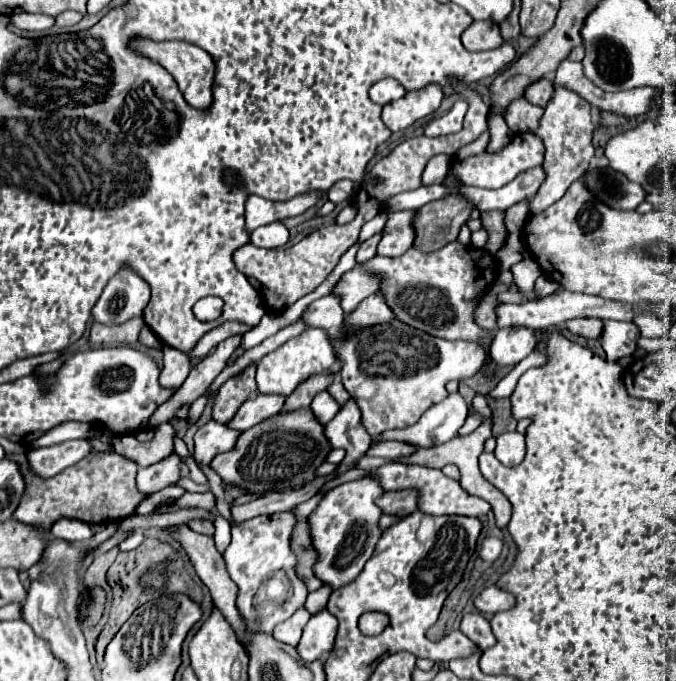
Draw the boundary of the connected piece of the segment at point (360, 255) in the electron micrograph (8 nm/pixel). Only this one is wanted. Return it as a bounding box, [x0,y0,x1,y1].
[355,234,379,264]

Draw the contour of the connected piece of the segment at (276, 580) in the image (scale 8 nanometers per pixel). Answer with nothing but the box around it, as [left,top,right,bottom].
[199,466,309,632]

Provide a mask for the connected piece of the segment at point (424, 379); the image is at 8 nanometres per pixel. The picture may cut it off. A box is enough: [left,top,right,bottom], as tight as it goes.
[329,318,485,436]

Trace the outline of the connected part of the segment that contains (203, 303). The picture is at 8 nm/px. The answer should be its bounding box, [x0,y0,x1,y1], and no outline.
[193,296,223,320]

